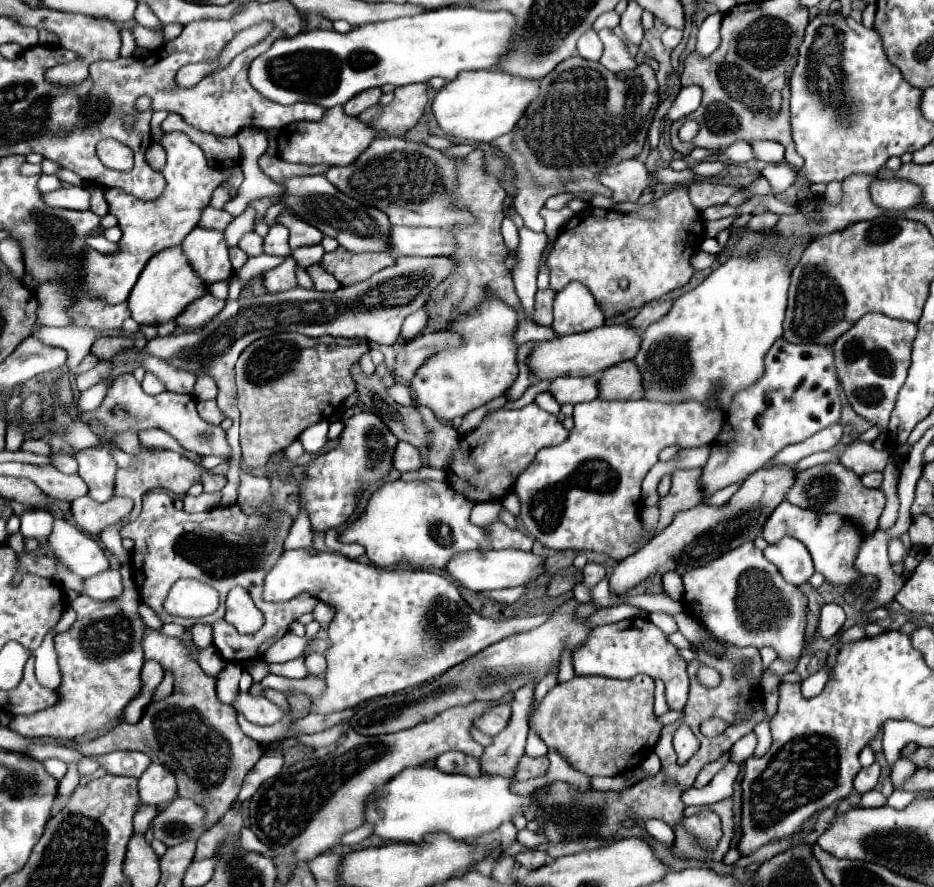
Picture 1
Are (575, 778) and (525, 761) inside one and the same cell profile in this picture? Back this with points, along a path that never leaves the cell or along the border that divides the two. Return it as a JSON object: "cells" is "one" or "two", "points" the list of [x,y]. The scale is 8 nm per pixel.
{"cells":"two","points":[[517,781],[525,782],[526,780],[531,780],[532,778],[542,777],[548,771],[550,764],[547,756]]}

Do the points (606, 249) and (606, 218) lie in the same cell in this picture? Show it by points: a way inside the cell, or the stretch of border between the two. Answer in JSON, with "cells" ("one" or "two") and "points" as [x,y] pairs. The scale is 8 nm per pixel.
{"cells":"one","points":[[615,237]]}

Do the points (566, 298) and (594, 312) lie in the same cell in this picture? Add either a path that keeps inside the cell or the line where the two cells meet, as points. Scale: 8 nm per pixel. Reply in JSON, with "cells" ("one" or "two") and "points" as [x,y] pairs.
{"cells":"one","points":[[580,309]]}

